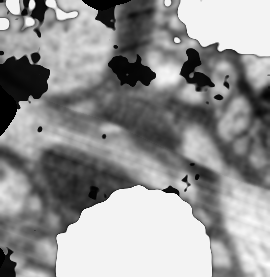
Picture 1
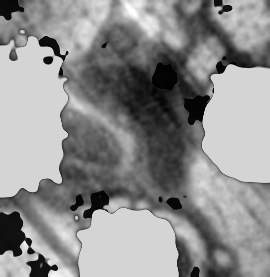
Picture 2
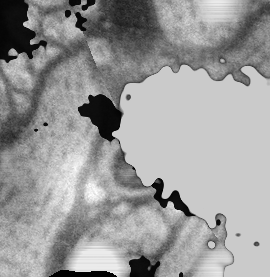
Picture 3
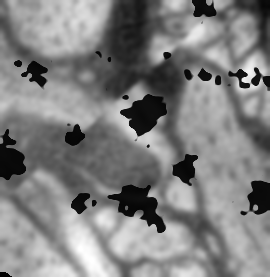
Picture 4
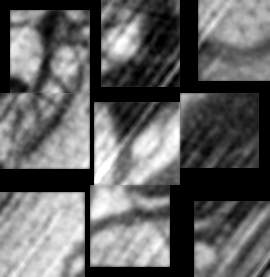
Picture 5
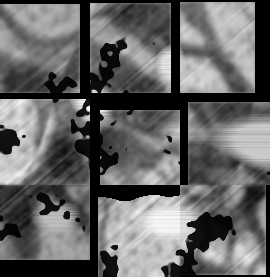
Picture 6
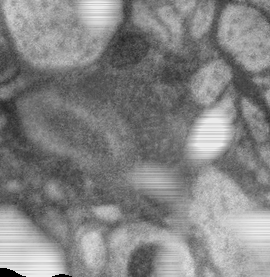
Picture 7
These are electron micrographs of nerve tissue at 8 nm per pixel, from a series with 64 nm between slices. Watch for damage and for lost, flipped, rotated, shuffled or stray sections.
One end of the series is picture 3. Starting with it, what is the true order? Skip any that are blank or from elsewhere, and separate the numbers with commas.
3, 4, 5, 1, 6, 2, 7

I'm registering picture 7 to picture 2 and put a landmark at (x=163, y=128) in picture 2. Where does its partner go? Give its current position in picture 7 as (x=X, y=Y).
(x=164, y=140)

